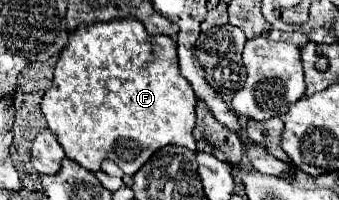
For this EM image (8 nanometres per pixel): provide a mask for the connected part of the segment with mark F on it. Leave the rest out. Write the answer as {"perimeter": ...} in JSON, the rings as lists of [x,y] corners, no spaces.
{"perimeter":[[[125,18],[79,26],[71,32],[69,44],[63,48],[59,62],[55,64],[53,86],[41,100],[41,112],[67,158],[79,162],[91,172],[97,172],[101,160],[109,158],[119,164],[125,174],[133,176],[159,148],[167,144],[179,144],[195,150],[195,104],[197,98],[193,88],[179,74],[175,42],[163,34],[149,36],[137,18]]]}

